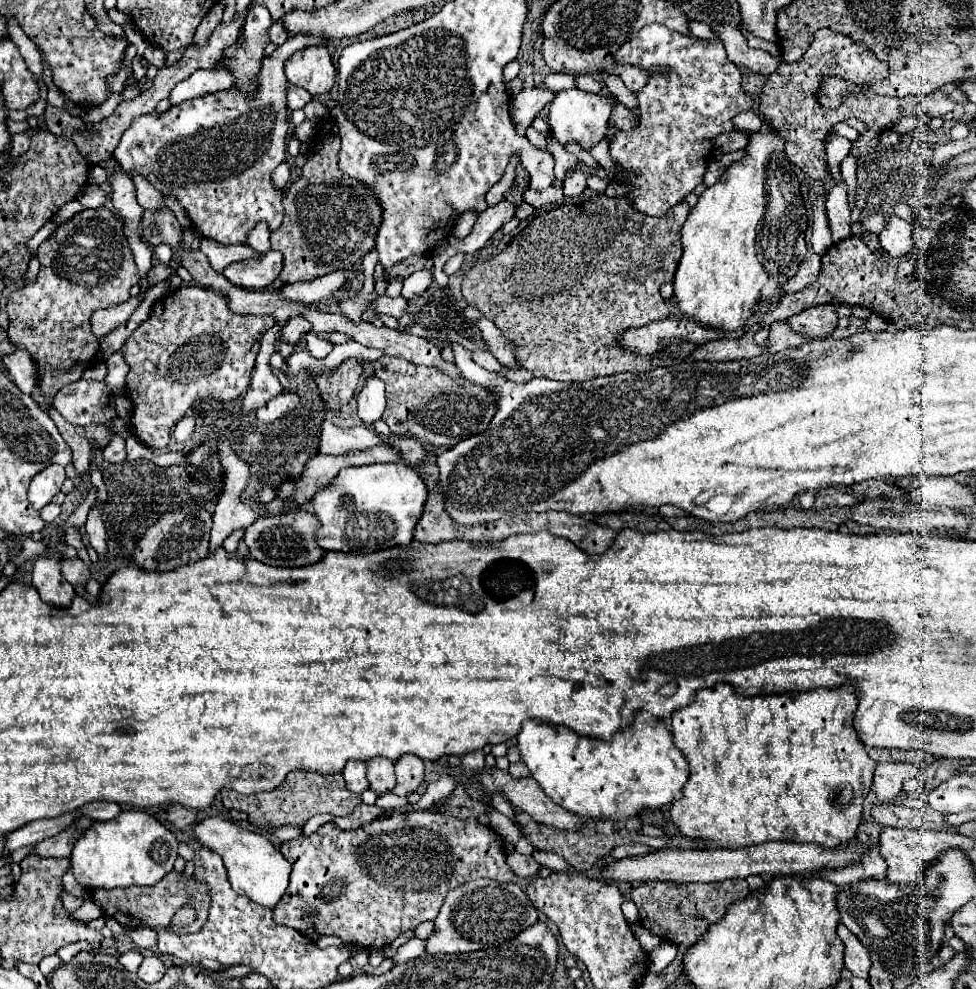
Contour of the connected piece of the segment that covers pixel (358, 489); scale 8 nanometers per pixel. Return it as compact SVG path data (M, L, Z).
M395 463L345 467L329 485L321 487L317 495L311 499L315 515L319 519L317 543L325 551L343 551L343 553L373 553L393 545L409 545L413 539L413 527L423 513L427 495L429 493L421 477L411 467Z

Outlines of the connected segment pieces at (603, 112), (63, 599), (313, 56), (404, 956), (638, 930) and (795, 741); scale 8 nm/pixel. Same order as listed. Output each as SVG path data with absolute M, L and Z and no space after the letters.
M565 89L555 93L553 101L549 103L549 125L551 125L551 135L561 143L569 141L579 141L583 149L589 149L591 145L599 143L605 137L607 121L611 115L611 103L609 97L605 95L591 95L579 89Z
M39 555L33 563L33 587L41 599L55 607L69 607L75 597L73 585L61 573L61 561L51 555Z
M327 45L307 47L305 51L297 51L297 55L289 57L285 63L287 79L307 89L311 95L329 93L337 79L335 73L337 71L331 63Z
M413 937L413 939L409 939L403 947L399 947L399 951L397 951L397 955L393 957L397 963L403 963L403 961L407 961L407 959L415 959L417 955L421 955L421 953L425 953L425 941L423 939L419 939L419 937Z
M635 921L635 923L631 923L631 929L633 929L635 937L639 939L641 947L645 947L645 951L651 951L651 949L655 949L655 947L659 945L659 937L657 937L657 935L653 935L651 931L647 931L647 929L645 929L643 925L639 925L637 921Z
M727 683L697 691L693 703L671 715L677 749L691 767L683 797L669 809L681 835L713 841L715 847L747 847L765 841L801 841L837 847L849 843L863 815L863 801L873 785L877 763L857 743L853 731L857 695L853 687L799 691L797 695L737 695Z

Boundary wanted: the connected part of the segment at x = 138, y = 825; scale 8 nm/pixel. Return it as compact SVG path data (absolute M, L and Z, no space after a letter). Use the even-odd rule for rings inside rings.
M129 809L121 811L115 819L93 821L93 825L83 831L71 853L71 871L83 887L115 889L131 885L155 885L173 869L175 859L175 835L153 815L139 809Z

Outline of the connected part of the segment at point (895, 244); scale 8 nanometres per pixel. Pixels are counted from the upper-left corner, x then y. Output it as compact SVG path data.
M885 215L885 229L879 233L879 243L889 251L889 255L899 257L905 255L911 249L911 225L897 217L897 215Z

